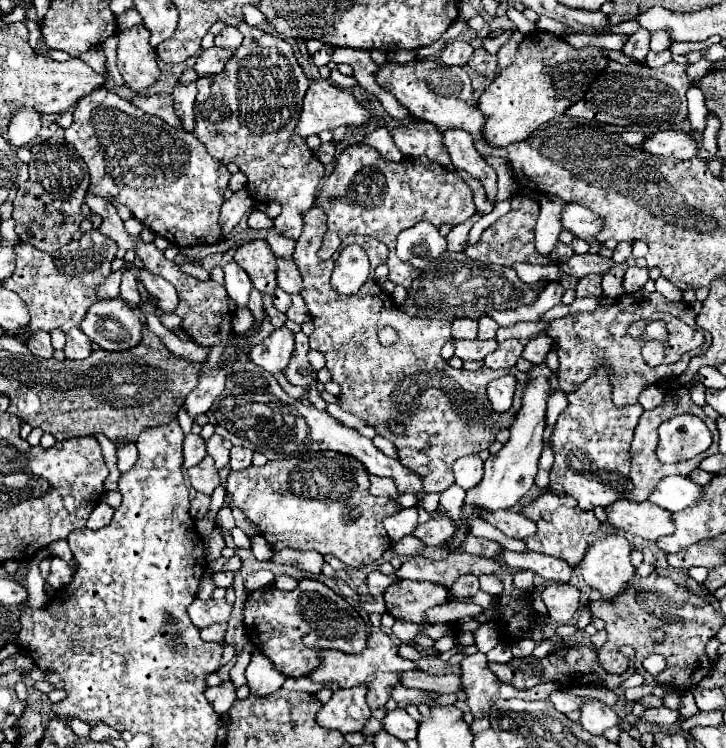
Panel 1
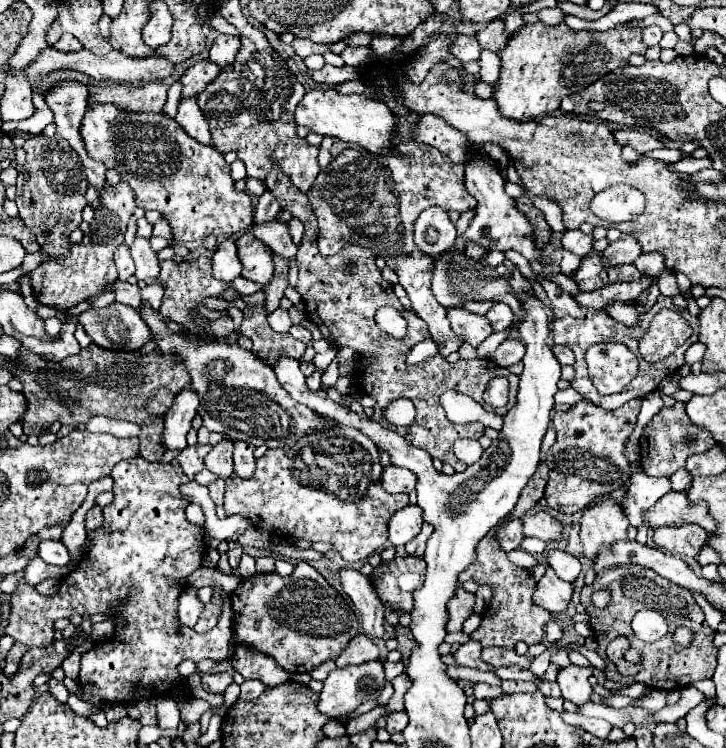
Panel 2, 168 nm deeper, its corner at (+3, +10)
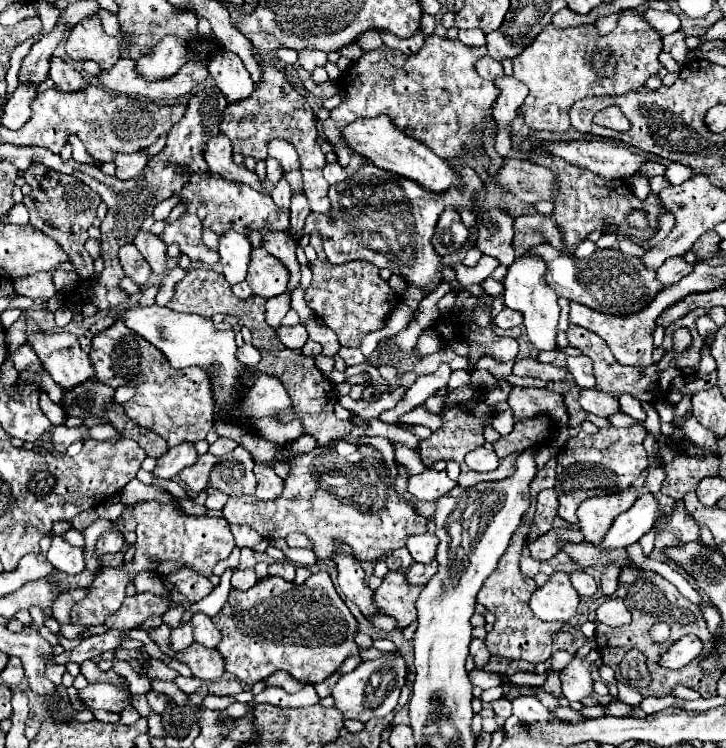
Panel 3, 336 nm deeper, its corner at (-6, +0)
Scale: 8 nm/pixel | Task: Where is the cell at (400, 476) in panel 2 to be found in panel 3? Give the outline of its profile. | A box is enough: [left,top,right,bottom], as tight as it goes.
[409,468,457,500]

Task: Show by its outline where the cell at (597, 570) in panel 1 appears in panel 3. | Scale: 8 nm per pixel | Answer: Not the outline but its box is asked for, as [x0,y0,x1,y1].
[577,486,637,542]

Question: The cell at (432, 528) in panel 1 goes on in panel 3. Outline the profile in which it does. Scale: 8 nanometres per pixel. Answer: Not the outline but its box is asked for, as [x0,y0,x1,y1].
[407,562,437,586]

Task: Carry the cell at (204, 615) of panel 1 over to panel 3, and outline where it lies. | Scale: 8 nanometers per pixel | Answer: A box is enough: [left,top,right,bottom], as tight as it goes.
[169,622,193,652]

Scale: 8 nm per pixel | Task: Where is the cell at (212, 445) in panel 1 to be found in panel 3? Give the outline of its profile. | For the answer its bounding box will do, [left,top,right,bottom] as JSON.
[209,446,255,496]

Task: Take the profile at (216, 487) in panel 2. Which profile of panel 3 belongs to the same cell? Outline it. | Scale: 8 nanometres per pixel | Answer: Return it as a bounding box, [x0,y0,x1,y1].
[205,484,229,510]

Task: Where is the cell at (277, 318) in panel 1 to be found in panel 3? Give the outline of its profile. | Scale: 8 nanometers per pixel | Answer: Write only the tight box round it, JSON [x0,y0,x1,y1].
[277,324,309,350]

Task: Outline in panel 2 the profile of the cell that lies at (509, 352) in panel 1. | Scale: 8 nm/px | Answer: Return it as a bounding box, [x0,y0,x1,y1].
[492,338,524,366]

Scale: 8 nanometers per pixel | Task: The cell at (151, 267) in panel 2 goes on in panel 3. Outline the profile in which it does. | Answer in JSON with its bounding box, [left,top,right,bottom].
[133,230,167,274]

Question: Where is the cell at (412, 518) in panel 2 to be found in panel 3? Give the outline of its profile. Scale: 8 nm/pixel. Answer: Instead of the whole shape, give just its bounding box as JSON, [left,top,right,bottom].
[407,534,437,564]

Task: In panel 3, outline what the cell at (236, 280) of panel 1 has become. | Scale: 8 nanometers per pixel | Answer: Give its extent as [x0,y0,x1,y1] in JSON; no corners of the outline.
[217,232,251,284]

